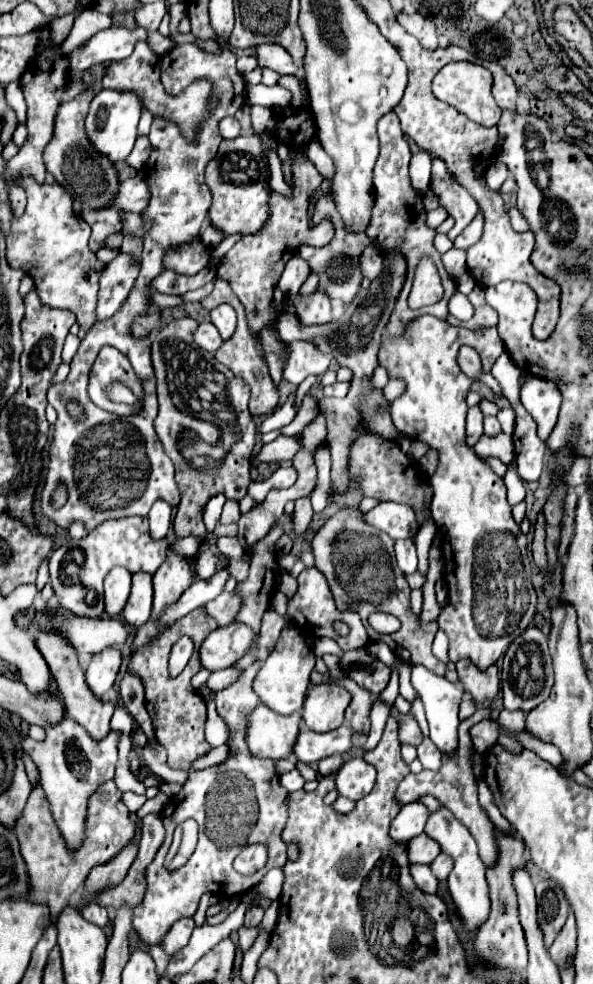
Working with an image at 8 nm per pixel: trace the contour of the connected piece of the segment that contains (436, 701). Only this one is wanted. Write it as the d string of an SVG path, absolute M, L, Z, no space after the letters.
M412 664L412 686L418 690L420 700L424 702L424 710L426 710L426 718L430 724L430 740L446 754L452 754L456 750L458 744L458 706L462 702L464 690L458 688L456 684L448 682L444 676L436 676L434 672L430 672L428 668L424 668L422 664Z

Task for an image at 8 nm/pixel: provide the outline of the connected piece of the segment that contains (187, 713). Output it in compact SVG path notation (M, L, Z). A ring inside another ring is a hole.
M196 608L194 612L190 612L188 616L180 618L174 626L166 628L166 632L162 632L162 636L144 646L138 648L138 652L134 652L132 660L130 660L130 670L134 674L138 674L144 682L146 688L146 710L154 722L154 732L156 732L156 740L166 746L168 750L168 766L170 768L178 768L178 770L192 770L194 760L198 760L200 756L210 752L210 744L204 738L204 724L206 724L206 702L204 698L192 688L192 676L198 674L202 670L202 662L200 662L200 644L206 640L206 636L210 632L214 632L214 628L218 626L218 622L206 614L204 608ZM188 634L194 640L194 656L188 662L188 666L184 668L182 674L178 676L170 676L168 674L168 656L170 656L170 648L174 644L174 638L180 638Z

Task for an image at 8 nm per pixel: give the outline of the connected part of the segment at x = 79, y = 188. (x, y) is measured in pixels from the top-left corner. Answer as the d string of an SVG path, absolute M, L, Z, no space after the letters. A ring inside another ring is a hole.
M86 86L76 98L70 102L62 102L54 122L54 136L44 150L44 164L48 172L54 174L56 182L64 186L68 194L72 194L82 208L106 208L118 196L120 180L114 168L114 162L92 148L92 142L84 130L84 120L88 116L90 102L94 100L96 92Z

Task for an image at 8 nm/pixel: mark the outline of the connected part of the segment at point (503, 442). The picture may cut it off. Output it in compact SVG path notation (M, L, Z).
M500 432L496 436L488 436L488 434L482 434L480 439L474 446L476 454L480 454L480 458L486 458L486 456L496 456L500 458L504 464L507 464L508 470L516 470L512 463L514 460L514 444L512 436Z

